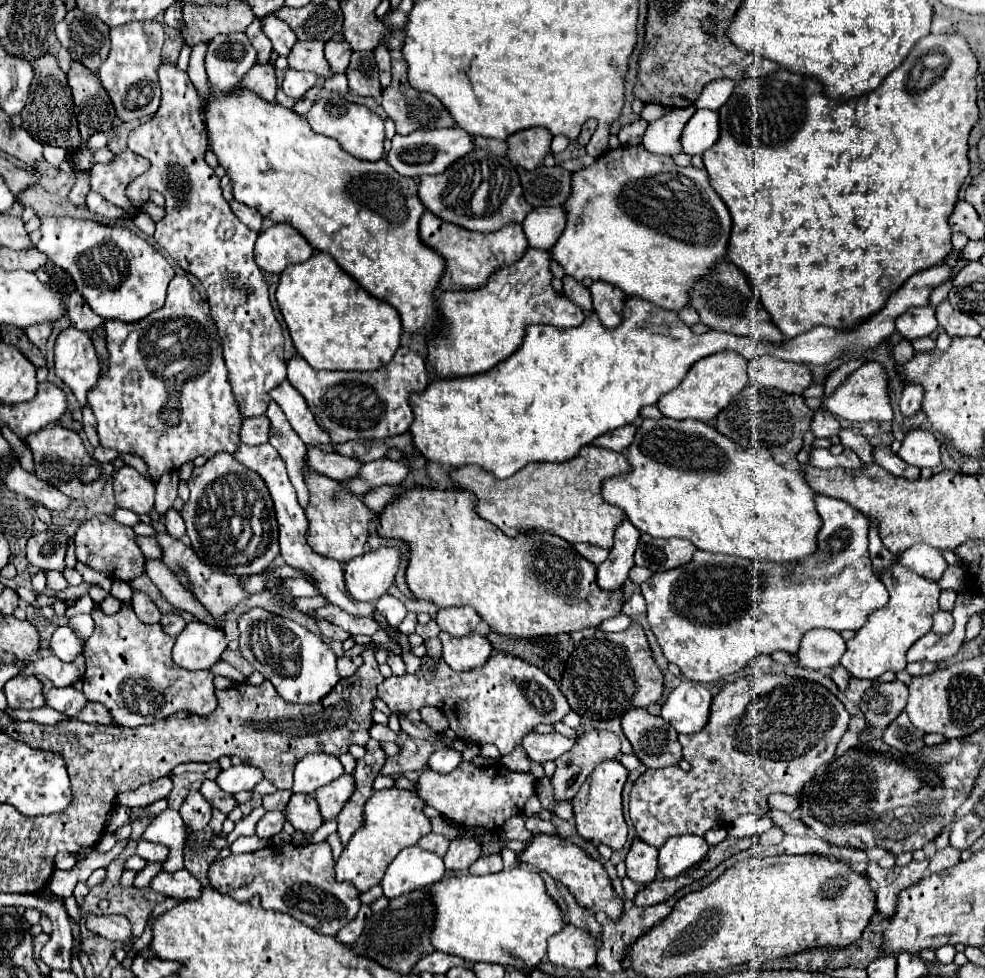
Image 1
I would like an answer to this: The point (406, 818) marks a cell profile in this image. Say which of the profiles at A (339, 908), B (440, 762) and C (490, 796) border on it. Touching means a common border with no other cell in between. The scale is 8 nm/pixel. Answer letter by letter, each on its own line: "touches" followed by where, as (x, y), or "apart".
A: touches (343, 880)
B: apart
C: touches (421, 797)

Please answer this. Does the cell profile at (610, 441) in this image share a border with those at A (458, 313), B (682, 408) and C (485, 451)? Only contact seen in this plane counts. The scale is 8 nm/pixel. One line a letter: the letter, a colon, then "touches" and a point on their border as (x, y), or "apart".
A: apart
B: apart
C: touches (611, 430)

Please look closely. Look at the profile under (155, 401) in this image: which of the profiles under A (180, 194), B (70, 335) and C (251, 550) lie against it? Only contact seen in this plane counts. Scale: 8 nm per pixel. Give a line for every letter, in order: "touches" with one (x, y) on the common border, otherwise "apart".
A: touches (224, 359)
B: touches (91, 388)
C: touches (221, 451)

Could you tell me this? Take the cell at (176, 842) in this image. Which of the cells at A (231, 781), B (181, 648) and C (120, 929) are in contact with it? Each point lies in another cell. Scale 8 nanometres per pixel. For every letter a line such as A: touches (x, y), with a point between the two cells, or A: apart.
A: apart
B: apart
C: apart

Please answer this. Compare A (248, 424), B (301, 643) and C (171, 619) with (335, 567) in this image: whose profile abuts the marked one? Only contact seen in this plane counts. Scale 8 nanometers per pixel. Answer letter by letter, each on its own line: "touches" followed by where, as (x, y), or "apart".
A: touches (254, 445)
B: apart
C: apart

